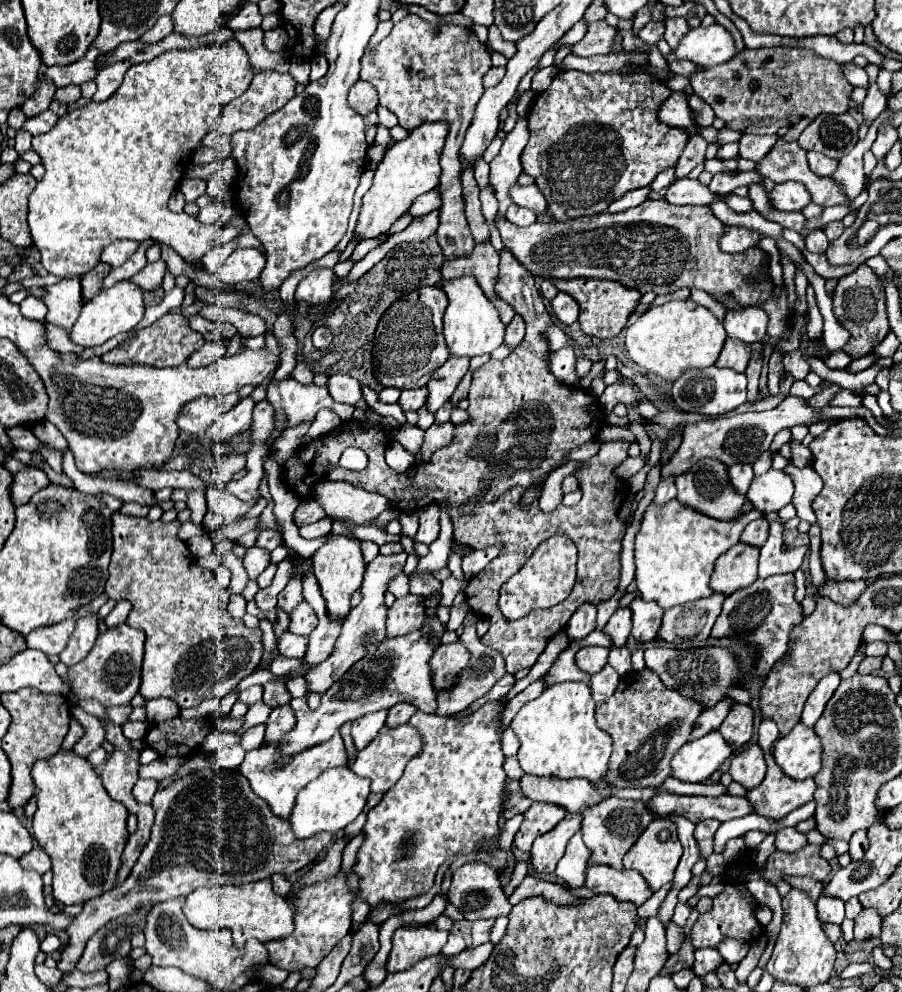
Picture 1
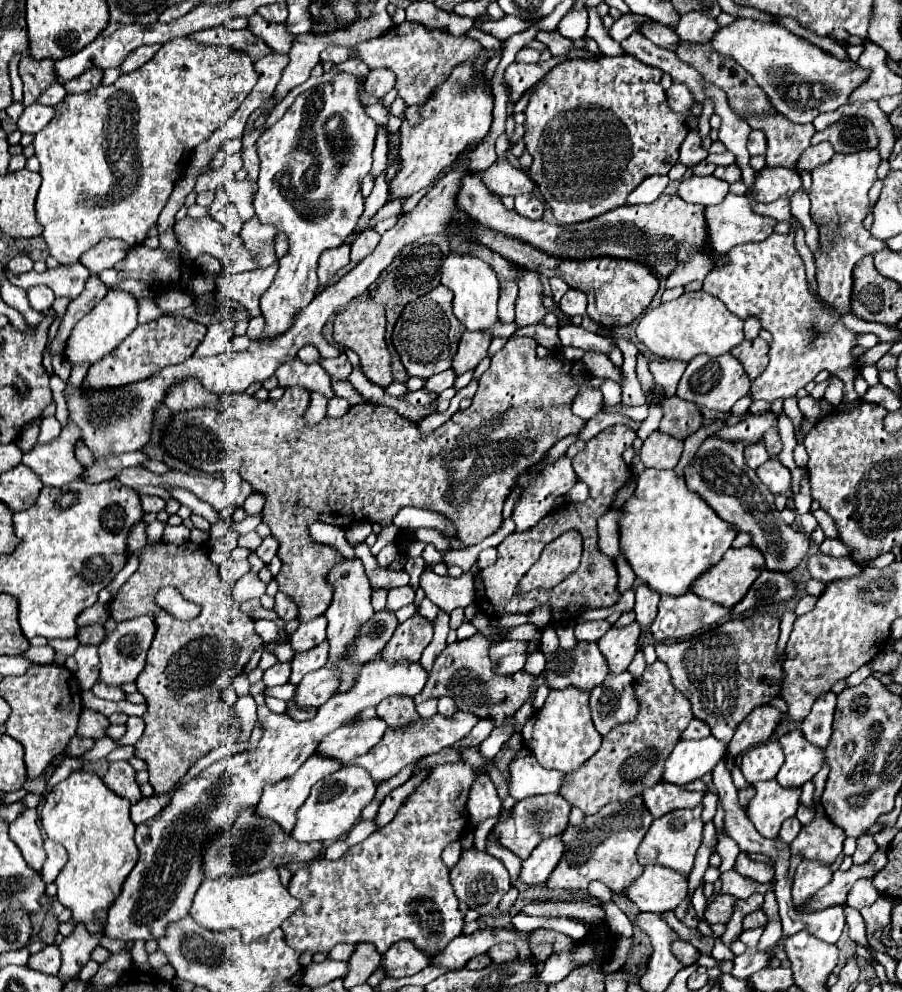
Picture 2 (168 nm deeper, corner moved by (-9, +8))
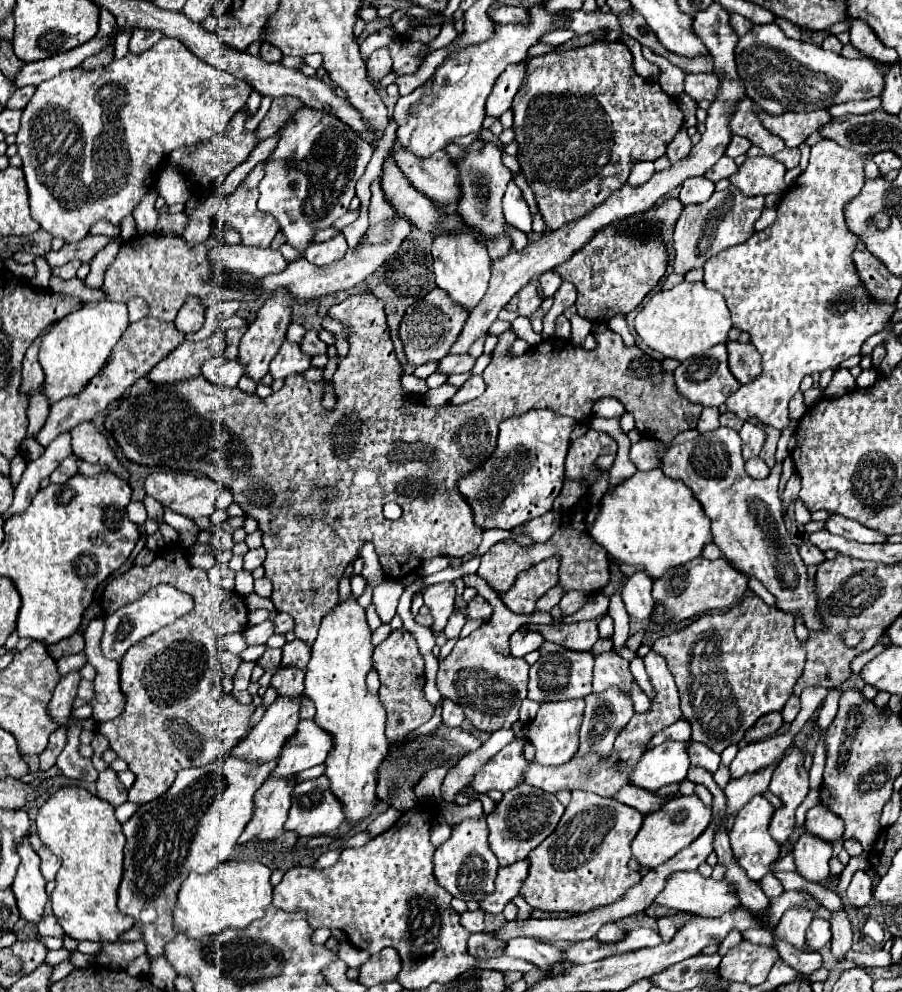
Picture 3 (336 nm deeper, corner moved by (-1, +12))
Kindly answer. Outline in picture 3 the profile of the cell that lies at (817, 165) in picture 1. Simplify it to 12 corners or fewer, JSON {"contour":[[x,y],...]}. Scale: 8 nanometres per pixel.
{"contour":[[785,148],[773,158],[787,170],[799,164],[799,148]]}

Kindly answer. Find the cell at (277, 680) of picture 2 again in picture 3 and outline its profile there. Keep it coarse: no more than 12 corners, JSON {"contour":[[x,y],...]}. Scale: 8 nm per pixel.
{"contour":[[267,648],[259,658],[265,670],[281,664],[281,650]]}

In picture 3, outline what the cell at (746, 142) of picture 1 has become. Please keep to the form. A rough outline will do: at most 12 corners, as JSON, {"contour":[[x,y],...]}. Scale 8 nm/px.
{"contour":[[733,136],[727,146],[727,156],[737,158],[747,154],[751,142],[741,136]]}

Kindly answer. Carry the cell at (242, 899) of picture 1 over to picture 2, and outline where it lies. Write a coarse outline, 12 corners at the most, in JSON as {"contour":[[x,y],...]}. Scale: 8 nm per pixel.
{"contour":[[275,868],[203,880],[191,916],[253,942],[297,910]]}

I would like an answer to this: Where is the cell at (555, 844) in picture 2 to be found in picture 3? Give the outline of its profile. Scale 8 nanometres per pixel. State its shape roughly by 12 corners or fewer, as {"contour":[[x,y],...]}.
{"contour":[[527,860],[499,868],[495,892],[479,902],[489,914],[503,912],[529,870]]}

